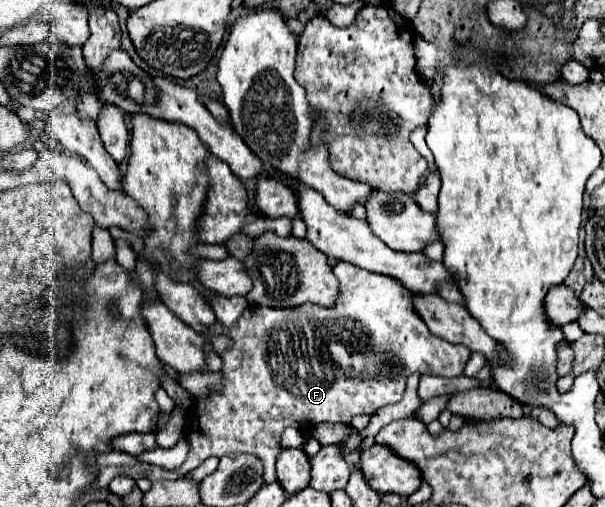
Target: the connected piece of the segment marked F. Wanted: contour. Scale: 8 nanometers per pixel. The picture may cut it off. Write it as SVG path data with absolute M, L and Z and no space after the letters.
M336 262L336 264L332 266L332 272L334 272L334 276L336 276L338 282L340 282L340 292L338 292L336 304L332 304L332 306L328 306L328 308L318 306L318 304L312 304L312 302L306 302L306 304L302 304L302 306L298 306L298 308L262 308L262 306L250 308L250 306L248 306L248 308L246 308L248 312L244 312L244 314L238 318L236 324L226 326L226 324L222 324L220 320L216 320L216 322L212 322L212 324L208 326L208 332L210 332L212 336L224 334L224 336L232 338L234 344L232 344L232 348L228 348L226 352L220 354L220 358L222 358L222 370L220 370L220 372L222 372L222 388L210 392L210 394L208 394L206 398L202 398L202 400L196 400L196 402L190 406L190 410L188 410L188 414L190 414L190 426L192 426L192 430L188 432L187 435L190 450L188 450L188 458L186 458L186 462L184 462L182 466L178 466L176 470L166 470L166 468L160 468L160 466L154 466L154 464L138 462L138 460L136 460L134 456L130 456L130 454L114 452L114 450L112 450L112 452L104 452L104 456L100 456L100 460L96 460L96 462L98 462L96 466L100 468L100 472L98 472L96 484L92 484L92 488L106 488L106 486L110 484L110 480L112 480L114 476L120 476L120 474L122 474L122 476L130 476L130 478L134 478L134 480L148 478L150 482L156 482L156 480L178 480L178 478L182 478L186 472L190 472L190 470L194 470L196 466L200 466L206 458L210 458L210 456L222 458L222 456L232 454L232 452L246 452L246 454L252 454L252 456L260 458L262 464L264 464L264 484L270 484L270 482L276 480L276 476L274 476L274 462L276 462L276 456L278 456L278 452L280 452L280 436L282 436L284 428L292 426L292 428L304 430L304 428L308 428L310 424L314 426L314 424L320 424L320 422L342 422L342 424L348 424L350 418L356 416L356 414L368 414L368 416L372 416L372 414L376 414L382 406L386 406L386 404L396 404L396 402L402 400L402 394L404 394L404 388L406 388L406 378L408 378L408 374L412 374L412 372L418 372L418 374L438 374L438 376L444 376L444 378L452 378L452 376L462 376L462 374L464 374L464 366L466 366L466 362L468 362L468 358L470 358L470 350L468 350L466 346L450 344L450 342L446 342L444 338L434 336L434 334L426 328L426 324L420 320L420 316L412 310L412 302L410 302L408 290L406 290L404 286L400 286L398 280L388 278L388 276L382 276L382 274L374 274L374 272L368 272L368 270L362 270L362 268L352 266L352 264L348 264L348 262Z

